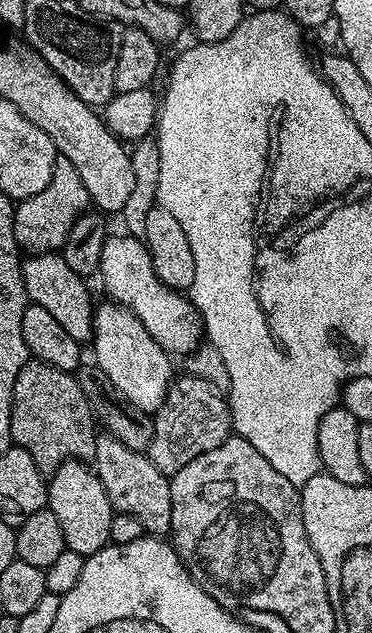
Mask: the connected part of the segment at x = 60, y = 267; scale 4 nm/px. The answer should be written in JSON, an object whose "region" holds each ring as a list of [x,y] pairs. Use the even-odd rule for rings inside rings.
{"region":[[[62,252],[32,253],[22,262],[23,286],[30,304],[45,307],[57,323],[61,323],[64,331],[69,331],[73,339],[80,343],[90,342],[93,337],[95,322],[95,305],[91,301],[91,293],[87,290],[88,282],[77,275],[77,271],[65,263]]]}

